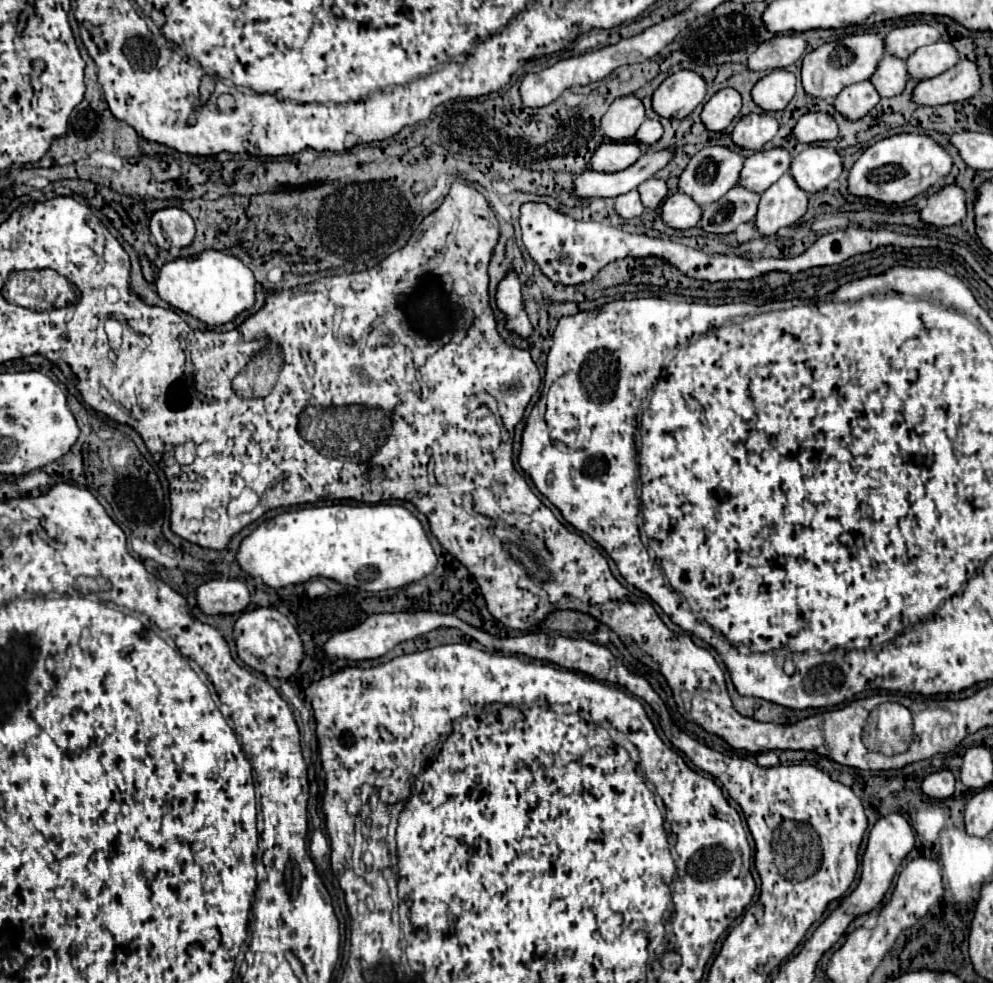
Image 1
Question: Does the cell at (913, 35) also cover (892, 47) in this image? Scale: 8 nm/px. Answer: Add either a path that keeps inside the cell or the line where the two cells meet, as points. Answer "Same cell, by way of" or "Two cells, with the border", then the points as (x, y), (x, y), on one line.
Same cell, by way of (903, 39)

